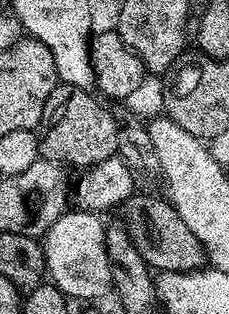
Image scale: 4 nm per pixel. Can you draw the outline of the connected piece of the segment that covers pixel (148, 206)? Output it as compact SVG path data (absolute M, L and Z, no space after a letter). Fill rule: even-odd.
M137 193L124 204L124 211L123 223L131 241L135 249L139 249L145 264L154 272L200 271L206 266L207 256L204 245L199 241L199 237L195 237L195 233L191 233L191 229L187 229L183 217L179 217L179 213L168 198L161 196L160 199L159 196L153 195L148 199L147 196Z

